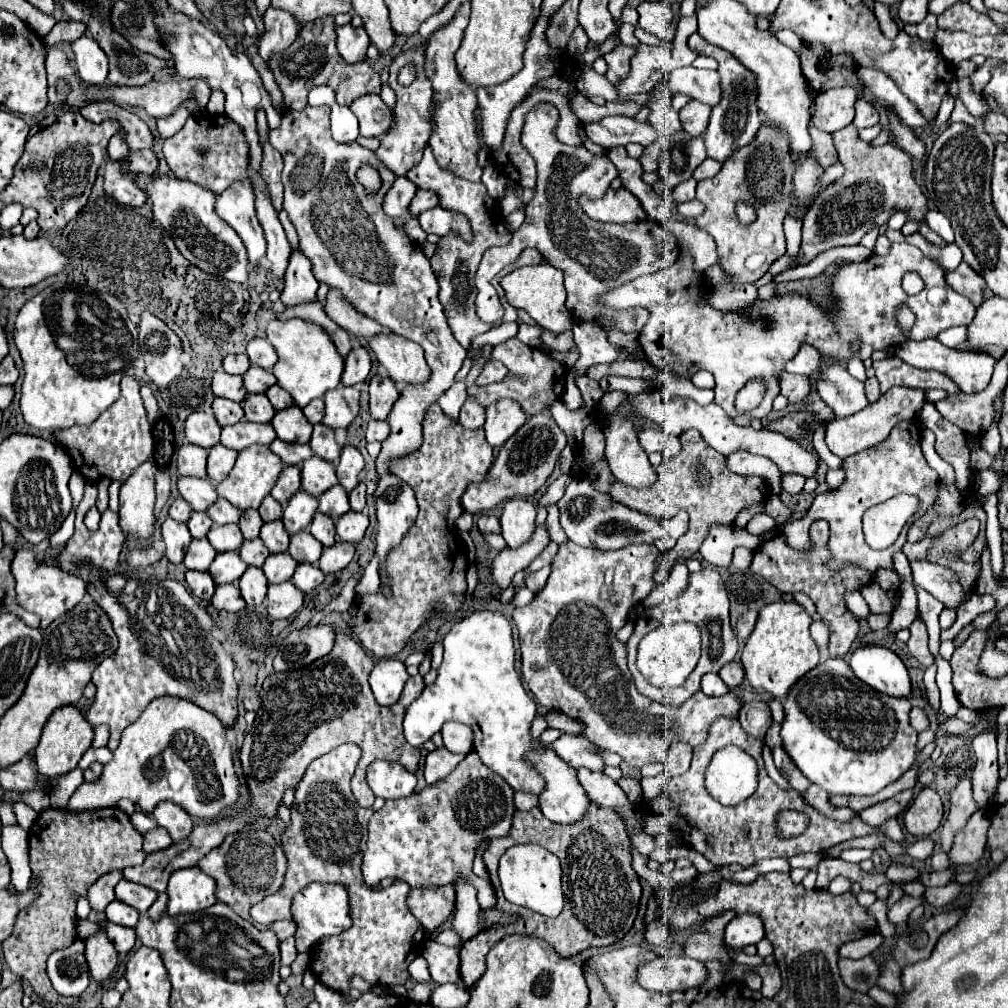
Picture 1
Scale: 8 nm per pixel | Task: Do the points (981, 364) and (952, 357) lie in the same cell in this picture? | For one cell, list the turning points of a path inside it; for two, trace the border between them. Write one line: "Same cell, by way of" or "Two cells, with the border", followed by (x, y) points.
Same cell, by way of (965, 365)

